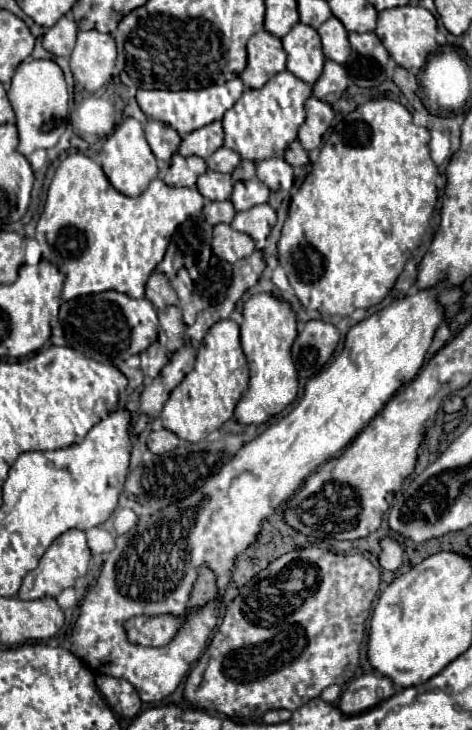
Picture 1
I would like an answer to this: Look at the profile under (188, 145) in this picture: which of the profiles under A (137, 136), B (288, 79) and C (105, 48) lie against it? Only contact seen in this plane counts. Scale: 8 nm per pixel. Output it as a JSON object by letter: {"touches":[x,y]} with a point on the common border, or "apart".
{"A":"apart","B":{"touches":[223,132]},"C":"apart"}

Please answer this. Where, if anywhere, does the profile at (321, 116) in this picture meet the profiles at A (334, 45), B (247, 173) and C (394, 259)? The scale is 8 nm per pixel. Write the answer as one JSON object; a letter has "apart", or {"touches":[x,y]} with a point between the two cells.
{"A":"apart","B":"apart","C":{"touches":[323,139]}}

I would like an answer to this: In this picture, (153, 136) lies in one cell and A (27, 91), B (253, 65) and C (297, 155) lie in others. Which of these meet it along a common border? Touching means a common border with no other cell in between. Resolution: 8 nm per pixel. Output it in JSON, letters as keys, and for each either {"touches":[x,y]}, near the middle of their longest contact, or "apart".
{"A":"apart","B":"apart","C":"apart"}

